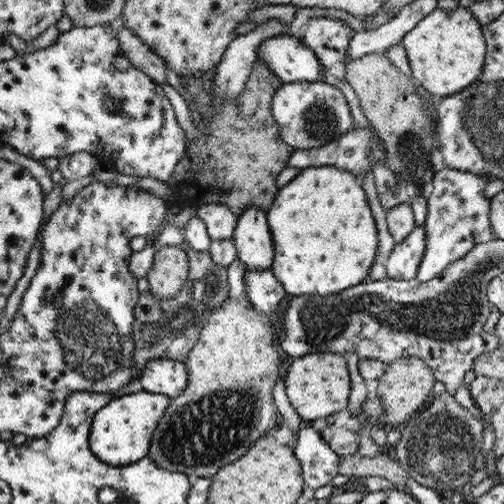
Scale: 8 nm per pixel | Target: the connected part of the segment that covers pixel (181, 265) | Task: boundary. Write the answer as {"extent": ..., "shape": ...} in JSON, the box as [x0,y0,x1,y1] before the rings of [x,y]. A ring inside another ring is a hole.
{"extent":[146,246,190,300],"shape":[[[180,246],[158,247],[150,270],[146,273],[148,280],[149,292],[157,298],[168,300],[175,298],[182,290],[190,276],[190,260],[187,252],[182,250]]]}

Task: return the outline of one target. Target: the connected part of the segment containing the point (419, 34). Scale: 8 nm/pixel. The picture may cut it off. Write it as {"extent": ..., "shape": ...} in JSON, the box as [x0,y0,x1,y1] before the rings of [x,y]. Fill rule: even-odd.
{"extent":[401,7,487,97],"shape":[[[468,7],[434,9],[403,36],[401,43],[407,52],[413,78],[434,96],[446,97],[471,87],[486,66],[487,43],[483,27]]]}

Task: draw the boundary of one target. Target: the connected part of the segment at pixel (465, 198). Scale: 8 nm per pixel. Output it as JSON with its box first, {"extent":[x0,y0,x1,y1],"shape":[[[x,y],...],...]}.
{"extent":[417,167,496,280],"shape":[[[445,167],[434,176],[434,190],[428,198],[427,250],[419,266],[417,280],[436,278],[458,259],[464,259],[477,245],[496,240],[491,225],[491,198],[486,195],[490,177]]]}

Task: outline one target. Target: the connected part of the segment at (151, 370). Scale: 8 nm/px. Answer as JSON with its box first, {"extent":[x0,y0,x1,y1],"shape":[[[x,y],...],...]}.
{"extent":[138,359,189,396],"shape":[[[152,359],[145,363],[138,376],[146,392],[170,396],[182,395],[189,382],[189,373],[184,361]]]}

